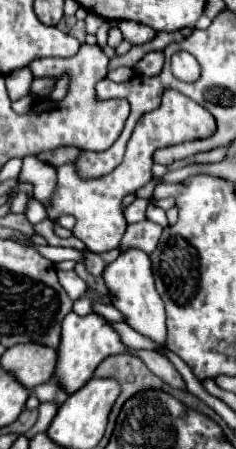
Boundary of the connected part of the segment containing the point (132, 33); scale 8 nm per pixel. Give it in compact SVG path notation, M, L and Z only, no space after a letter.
M124 20L124 22L118 22L118 26L120 26L120 32L122 32L124 40L128 40L132 46L146 44L156 36L156 30L150 28L150 26L144 26L144 24Z

